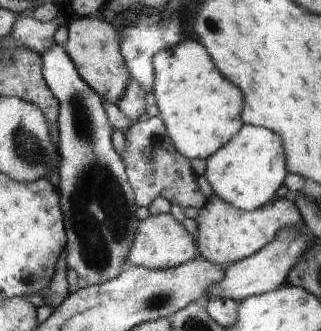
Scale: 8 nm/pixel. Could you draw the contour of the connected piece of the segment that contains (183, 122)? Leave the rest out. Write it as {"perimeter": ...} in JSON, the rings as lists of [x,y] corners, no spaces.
{"perimeter":[[[185,36],[174,48],[157,52],[152,59],[154,92],[159,117],[166,127],[168,138],[181,156],[208,159],[234,137],[242,128],[242,94],[230,84],[212,64],[206,48]]]}

